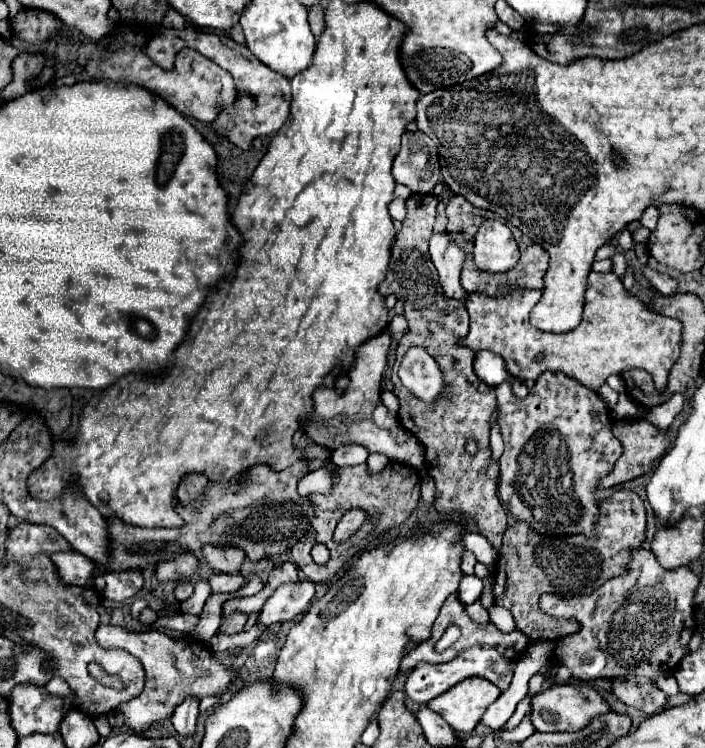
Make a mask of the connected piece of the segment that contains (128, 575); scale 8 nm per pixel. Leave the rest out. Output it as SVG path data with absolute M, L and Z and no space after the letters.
M105 572L95 578L95 588L113 602L131 600L143 586L141 572Z

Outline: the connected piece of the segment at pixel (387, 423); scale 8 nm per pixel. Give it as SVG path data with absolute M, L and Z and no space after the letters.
M383 332L381 336L375 336L361 344L361 348L355 354L355 364L347 374L351 378L349 388L343 394L337 394L333 388L319 388L313 394L315 412L303 424L303 432L307 432L313 442L329 448L353 442L365 446L369 452L385 454L393 462L401 462L419 472L425 472L425 448L419 444L415 436L411 436L411 432L401 428L397 416L391 414L381 402L381 378L387 368L389 346L389 332Z

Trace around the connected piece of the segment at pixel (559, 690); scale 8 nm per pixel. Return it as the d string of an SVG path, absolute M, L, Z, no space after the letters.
M563 684L563 686L553 686L549 690L543 690L533 698L531 720L533 720L535 730L539 730L539 732L579 732L595 716L601 716L607 712L611 712L611 706L591 686L587 686L587 684Z

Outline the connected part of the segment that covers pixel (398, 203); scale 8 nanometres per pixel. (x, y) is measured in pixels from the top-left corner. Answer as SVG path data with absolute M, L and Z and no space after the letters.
M395 198L395 200L391 202L391 206L389 206L389 212L391 212L393 220L401 222L401 220L407 216L407 206L405 206L405 200L401 200L401 198Z

